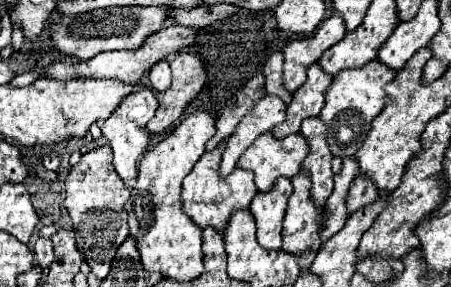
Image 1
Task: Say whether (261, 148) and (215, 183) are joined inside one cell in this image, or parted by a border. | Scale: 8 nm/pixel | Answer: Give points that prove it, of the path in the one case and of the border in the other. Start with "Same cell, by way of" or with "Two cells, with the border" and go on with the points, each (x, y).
Two cells, with the border (237, 166), (242, 169), (250, 170), (252, 171), (252, 173), (254, 173), (254, 183), (255, 186), (258, 188), (258, 192)

